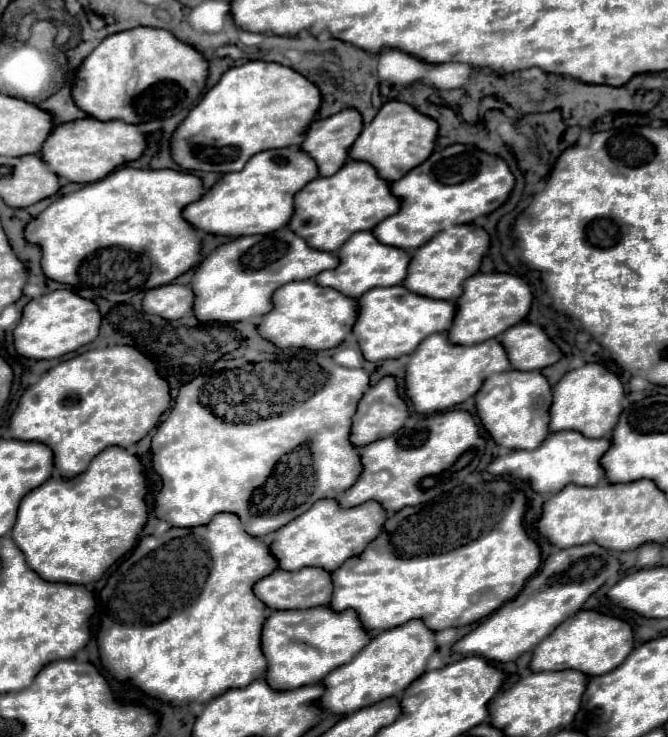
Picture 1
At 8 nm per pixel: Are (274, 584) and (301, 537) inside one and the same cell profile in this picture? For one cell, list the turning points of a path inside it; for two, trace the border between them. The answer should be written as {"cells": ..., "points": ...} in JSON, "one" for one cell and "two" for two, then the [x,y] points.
{"cells":"two","points":[[279,569],[287,571],[296,571],[307,567],[320,567],[325,568],[326,570],[328,570],[328,572],[332,573]]}

